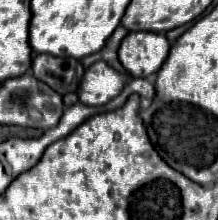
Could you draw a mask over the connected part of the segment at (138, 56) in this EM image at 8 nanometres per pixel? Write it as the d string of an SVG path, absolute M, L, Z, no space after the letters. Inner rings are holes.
M130 32L118 50L120 62L134 78L146 78L160 70L168 58L170 42L158 32Z

